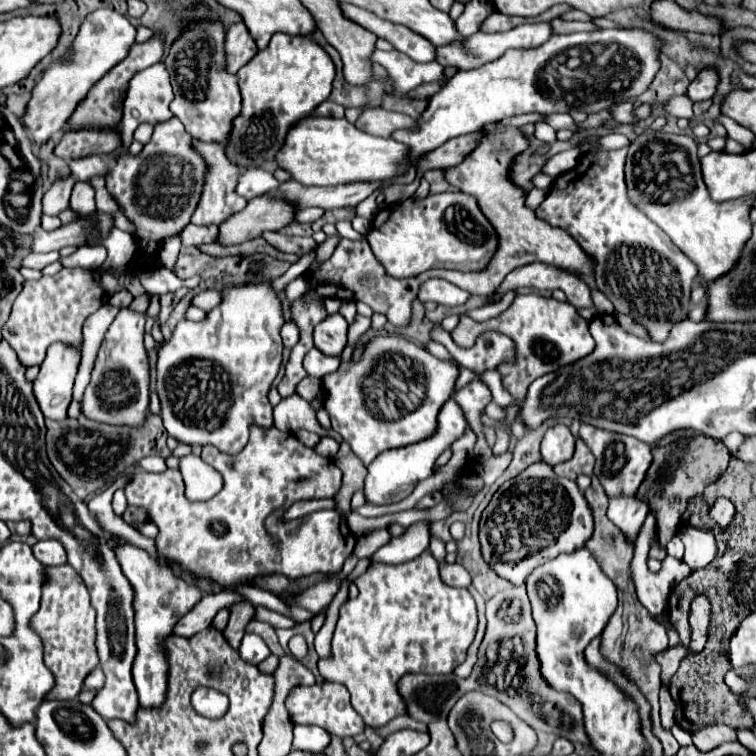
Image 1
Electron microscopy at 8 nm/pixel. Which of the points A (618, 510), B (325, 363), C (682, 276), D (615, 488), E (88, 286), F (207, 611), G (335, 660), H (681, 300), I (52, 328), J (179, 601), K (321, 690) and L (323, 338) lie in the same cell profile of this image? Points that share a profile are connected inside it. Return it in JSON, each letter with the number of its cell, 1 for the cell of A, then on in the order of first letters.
{"A":1,"B":2,"C":3,"D":4,"E":5,"F":6,"G":7,"H":3,"I":5,"J":8,"K":9,"L":10}

